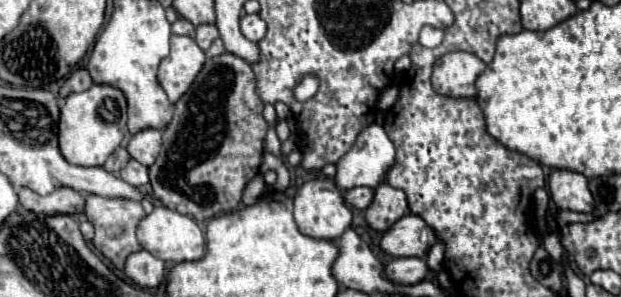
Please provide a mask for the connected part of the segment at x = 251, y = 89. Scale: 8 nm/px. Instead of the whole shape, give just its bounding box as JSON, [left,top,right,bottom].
[149,54,269,222]

